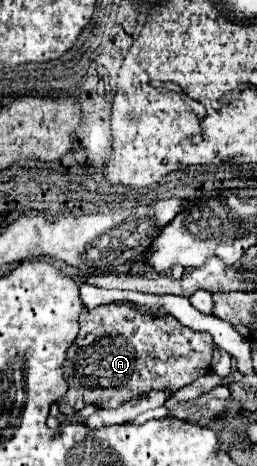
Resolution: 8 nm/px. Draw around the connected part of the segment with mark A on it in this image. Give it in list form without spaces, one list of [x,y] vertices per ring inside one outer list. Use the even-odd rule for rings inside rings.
[[[102,304],[96,308],[82,308],[80,332],[74,344],[68,348],[68,358],[64,362],[64,380],[68,382],[68,392],[60,398],[58,406],[66,412],[80,412],[86,404],[102,404],[104,408],[118,408],[122,402],[146,394],[154,388],[178,388],[194,382],[200,374],[210,372],[212,358],[212,336],[206,332],[196,332],[182,326],[170,314],[140,314],[128,304]]]

